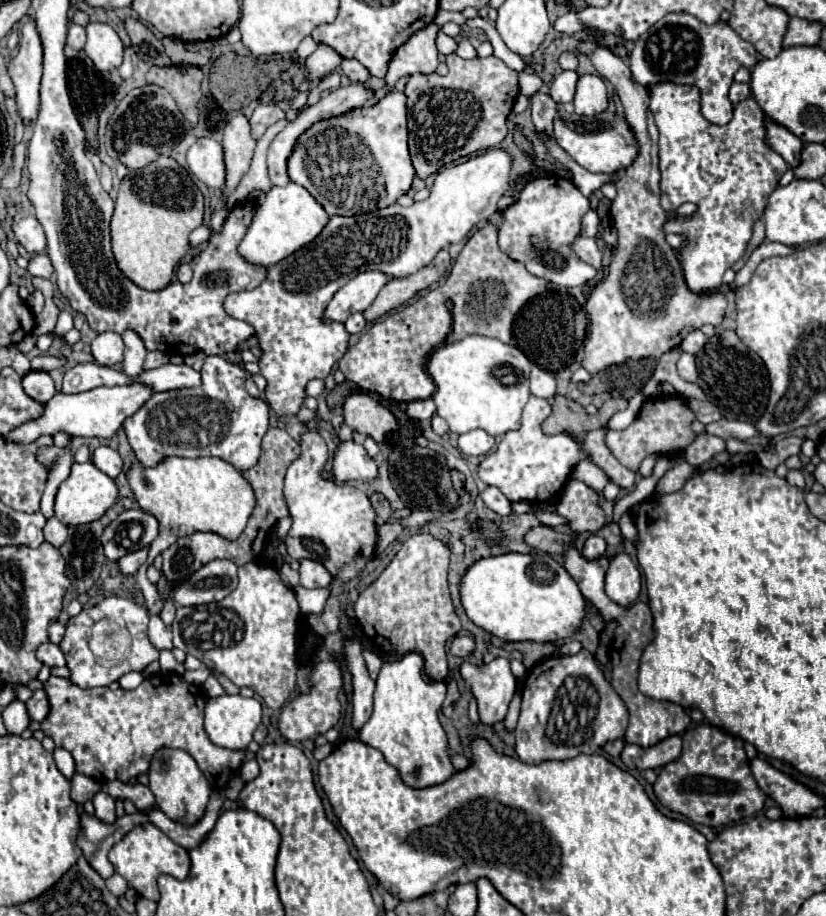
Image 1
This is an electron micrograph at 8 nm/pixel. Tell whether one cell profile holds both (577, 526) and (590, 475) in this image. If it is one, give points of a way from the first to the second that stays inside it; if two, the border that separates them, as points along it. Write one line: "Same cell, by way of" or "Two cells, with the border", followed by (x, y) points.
Two cells, with the border (572, 478), (584, 482), (584, 484), (586, 484), (586, 486), (589, 486), (592, 490), (594, 490), (594, 492), (600, 493)

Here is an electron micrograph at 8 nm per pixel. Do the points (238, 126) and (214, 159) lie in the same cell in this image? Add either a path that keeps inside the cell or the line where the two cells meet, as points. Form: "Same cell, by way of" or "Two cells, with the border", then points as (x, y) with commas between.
Two cells, with the border (219, 191), (224, 187), (226, 177), (224, 151), (220, 139)

